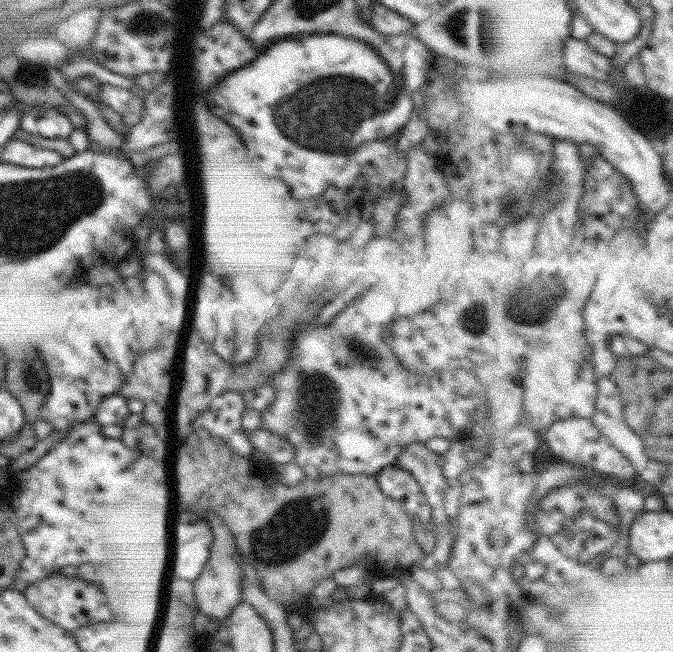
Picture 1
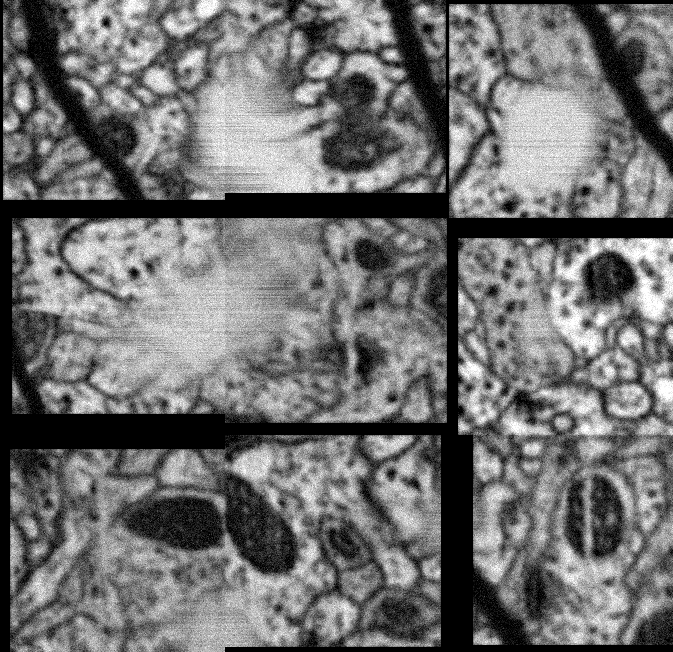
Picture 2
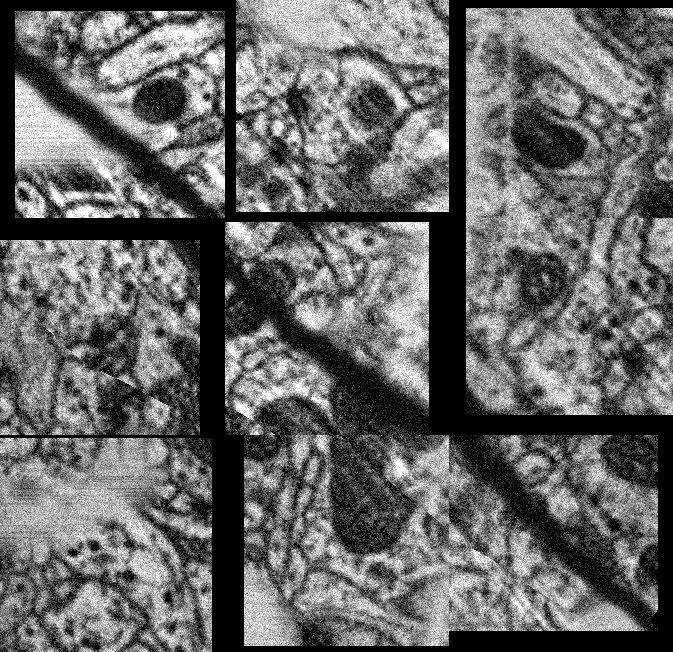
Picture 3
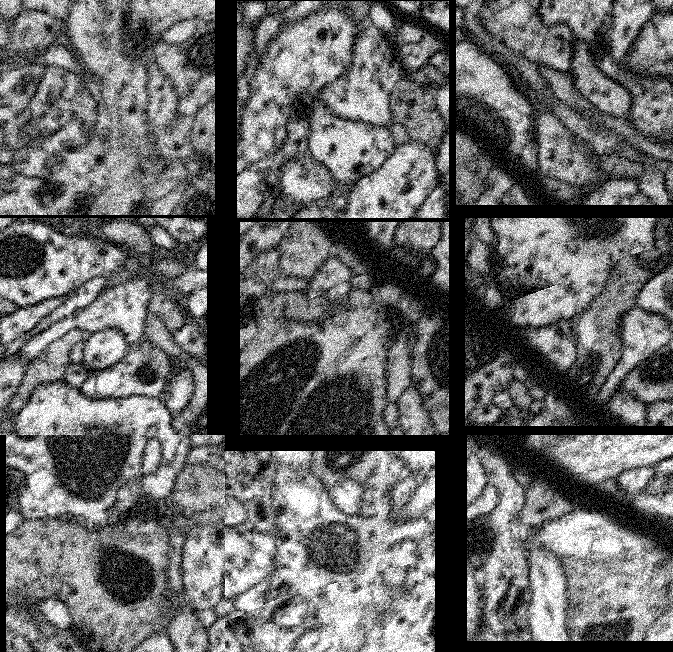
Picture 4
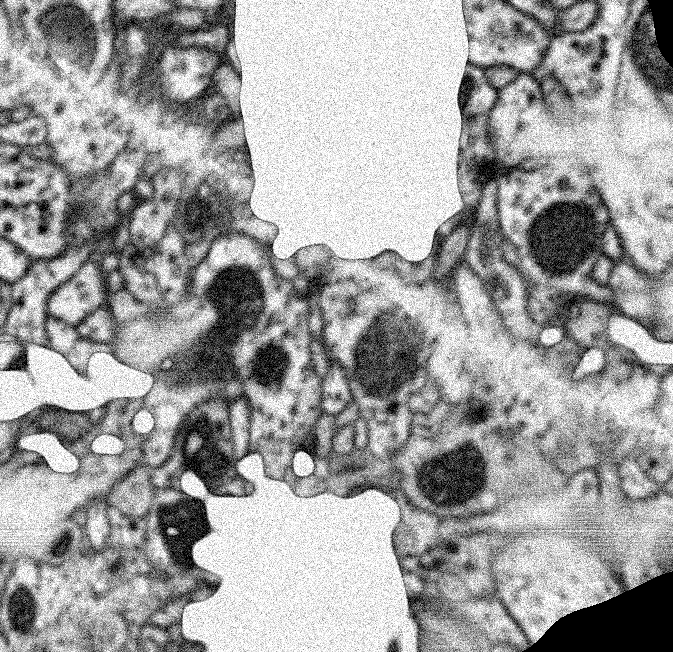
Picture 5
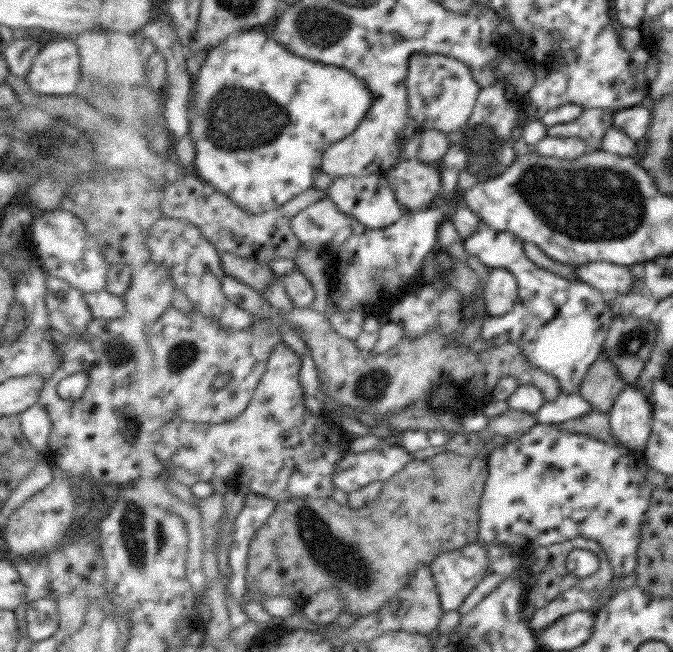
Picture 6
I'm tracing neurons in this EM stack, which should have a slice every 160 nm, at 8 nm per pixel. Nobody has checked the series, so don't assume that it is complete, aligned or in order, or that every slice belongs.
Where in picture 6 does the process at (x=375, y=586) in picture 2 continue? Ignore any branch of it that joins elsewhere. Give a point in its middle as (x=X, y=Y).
(x=601, y=385)

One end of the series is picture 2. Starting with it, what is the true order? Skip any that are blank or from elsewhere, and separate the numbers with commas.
2, 6, 1, 4, 3, 5

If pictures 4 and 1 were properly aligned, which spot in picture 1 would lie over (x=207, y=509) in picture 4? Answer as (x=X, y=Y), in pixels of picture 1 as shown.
(x=188, y=478)

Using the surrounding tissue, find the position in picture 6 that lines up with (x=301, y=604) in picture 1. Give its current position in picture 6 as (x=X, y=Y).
(x=348, y=637)

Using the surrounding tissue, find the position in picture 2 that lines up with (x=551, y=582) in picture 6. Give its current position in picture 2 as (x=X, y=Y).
(x=664, y=347)

